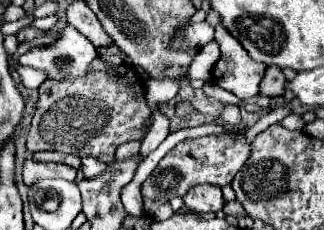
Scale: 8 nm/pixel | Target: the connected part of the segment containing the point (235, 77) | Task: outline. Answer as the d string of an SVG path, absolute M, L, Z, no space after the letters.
M218 24L214 40L220 44L220 60L216 62L212 70L212 80L220 88L236 94L240 100L250 100L258 96L258 84L260 78L266 72L264 64L252 62L248 58L248 52L228 34L228 30Z

